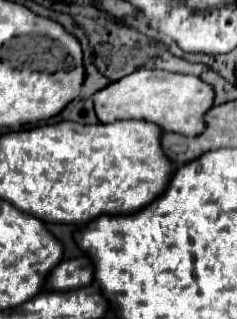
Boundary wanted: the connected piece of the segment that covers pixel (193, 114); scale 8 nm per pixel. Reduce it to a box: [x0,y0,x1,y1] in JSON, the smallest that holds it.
[94,69,214,135]

